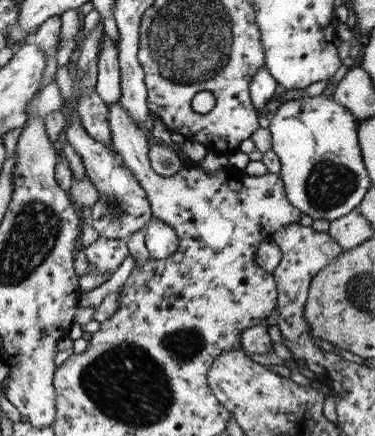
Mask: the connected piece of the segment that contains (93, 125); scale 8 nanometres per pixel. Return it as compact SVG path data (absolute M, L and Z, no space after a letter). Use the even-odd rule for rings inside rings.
M95 87L86 95L77 98L76 111L83 128L91 138L112 146L111 129L108 121L108 106L100 98Z

